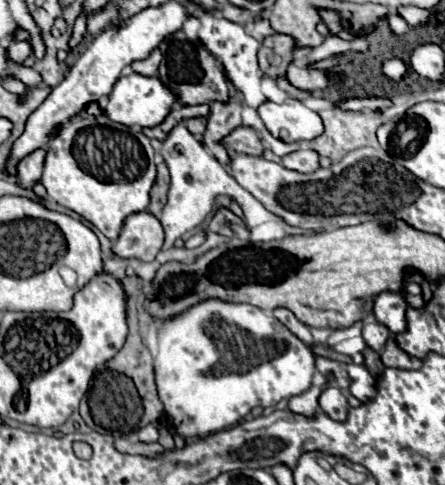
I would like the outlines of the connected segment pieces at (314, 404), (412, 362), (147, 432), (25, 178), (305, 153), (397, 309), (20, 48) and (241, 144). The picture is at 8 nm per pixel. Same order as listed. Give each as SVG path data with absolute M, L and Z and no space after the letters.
M324 382L322 386L316 386L316 384L314 384L310 390L298 394L298 396L292 396L290 402L288 402L290 412L312 418L312 416L320 410L320 406L318 406L318 396L320 396L320 392L322 392L328 384L330 384L330 382Z
M390 336L388 344L384 346L382 354L380 354L384 366L390 366L390 368L404 368L404 370L418 370L422 366L422 360L414 358L414 356L408 356L398 344L396 344L396 338Z
M148 424L138 430L138 440L140 442L156 442L158 440L158 430L154 424Z
M36 150L30 156L26 156L20 164L18 164L18 174L16 174L16 182L22 188L32 188L40 176L42 176L42 166L44 166L44 156L46 150Z
M296 150L290 152L282 158L282 164L290 170L298 170L298 172L314 172L318 170L318 152L312 150Z
M382 292L374 300L374 316L378 322L390 328L392 334L400 334L406 328L404 312L408 310L408 302L404 296L394 292Z
M24 40L24 42L12 42L12 46L8 46L8 54L10 54L10 60L24 62L32 54L32 44L28 40Z
M240 126L234 132L230 132L228 136L224 136L224 146L228 152L244 152L244 154L252 154L252 156L262 154L262 142L260 142L256 130L244 128L244 126Z

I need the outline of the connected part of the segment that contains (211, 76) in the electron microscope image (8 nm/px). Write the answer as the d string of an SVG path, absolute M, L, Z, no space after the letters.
M180 30L174 32L172 36L164 38L160 42L160 52L162 52L162 64L160 64L160 80L178 94L178 102L180 104L200 104L200 102L214 102L214 100L222 100L228 102L230 98L230 90L226 86L226 78L222 74L222 70L216 64L216 58L202 46L196 42L190 42Z

